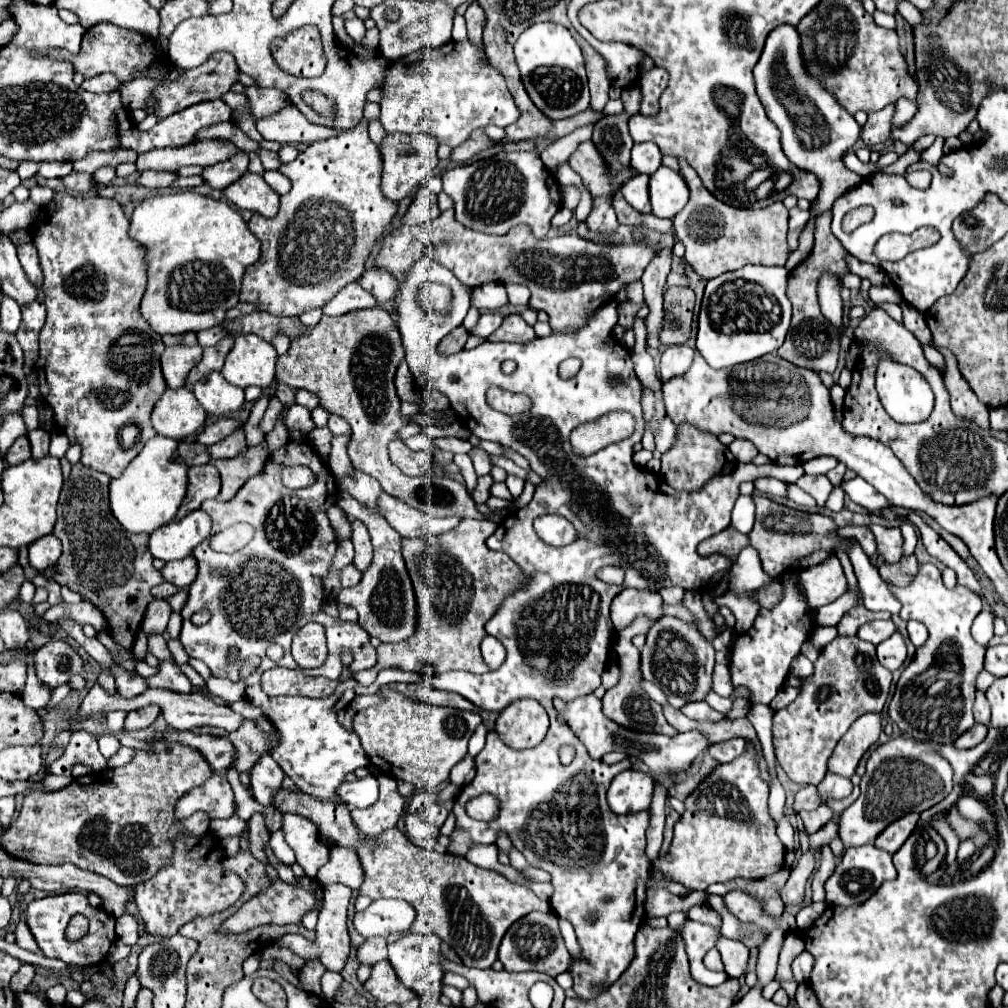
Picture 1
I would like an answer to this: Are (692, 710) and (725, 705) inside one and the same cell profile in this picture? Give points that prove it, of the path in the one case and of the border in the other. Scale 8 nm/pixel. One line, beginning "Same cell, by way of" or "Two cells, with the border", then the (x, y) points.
Two cells, with the border (705, 701), (713, 709), (715, 709), (715, 711), (722, 713), (725, 717)

